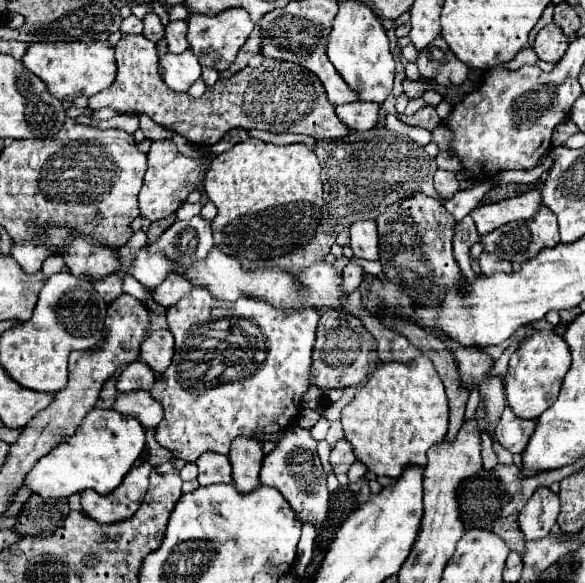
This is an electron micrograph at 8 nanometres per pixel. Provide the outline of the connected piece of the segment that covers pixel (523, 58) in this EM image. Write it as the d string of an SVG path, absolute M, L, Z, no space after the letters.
M523 48L513 60L511 60L511 68L521 68L521 64L537 64L539 62L539 58L537 58L537 54L531 50L531 48Z

